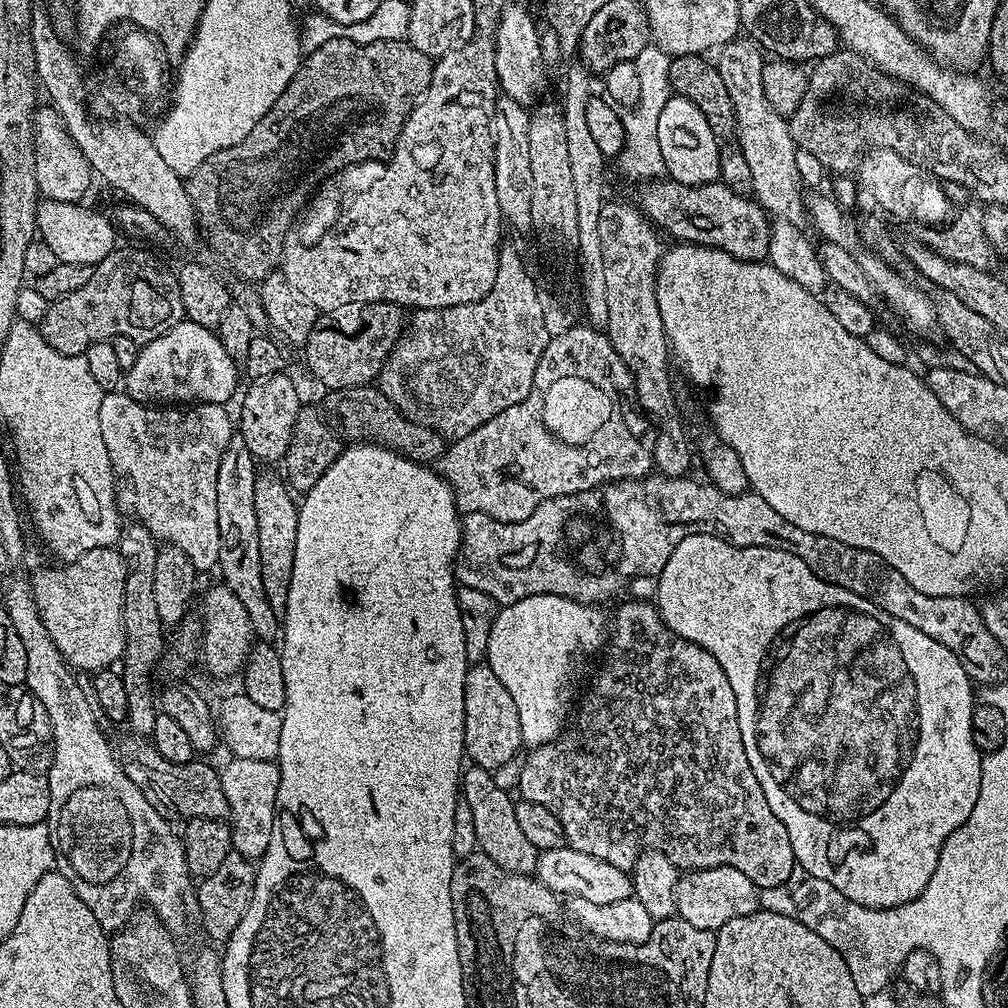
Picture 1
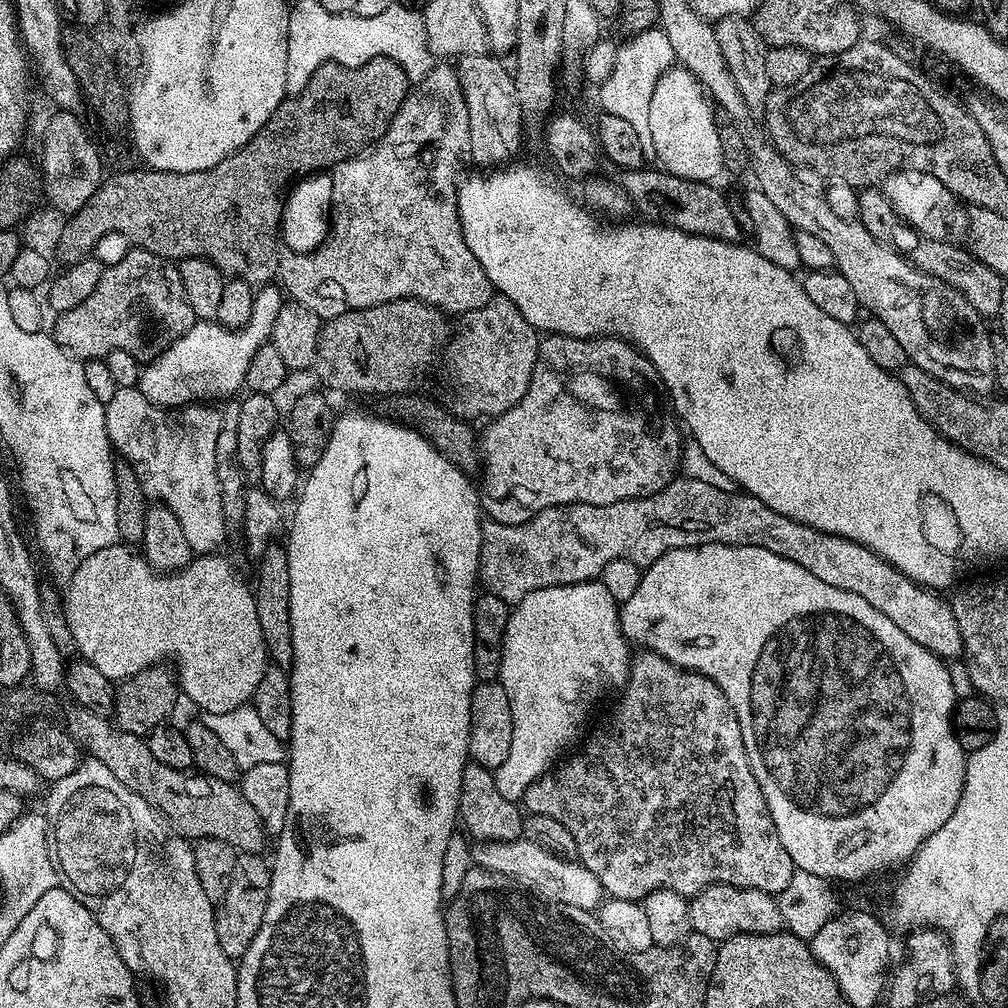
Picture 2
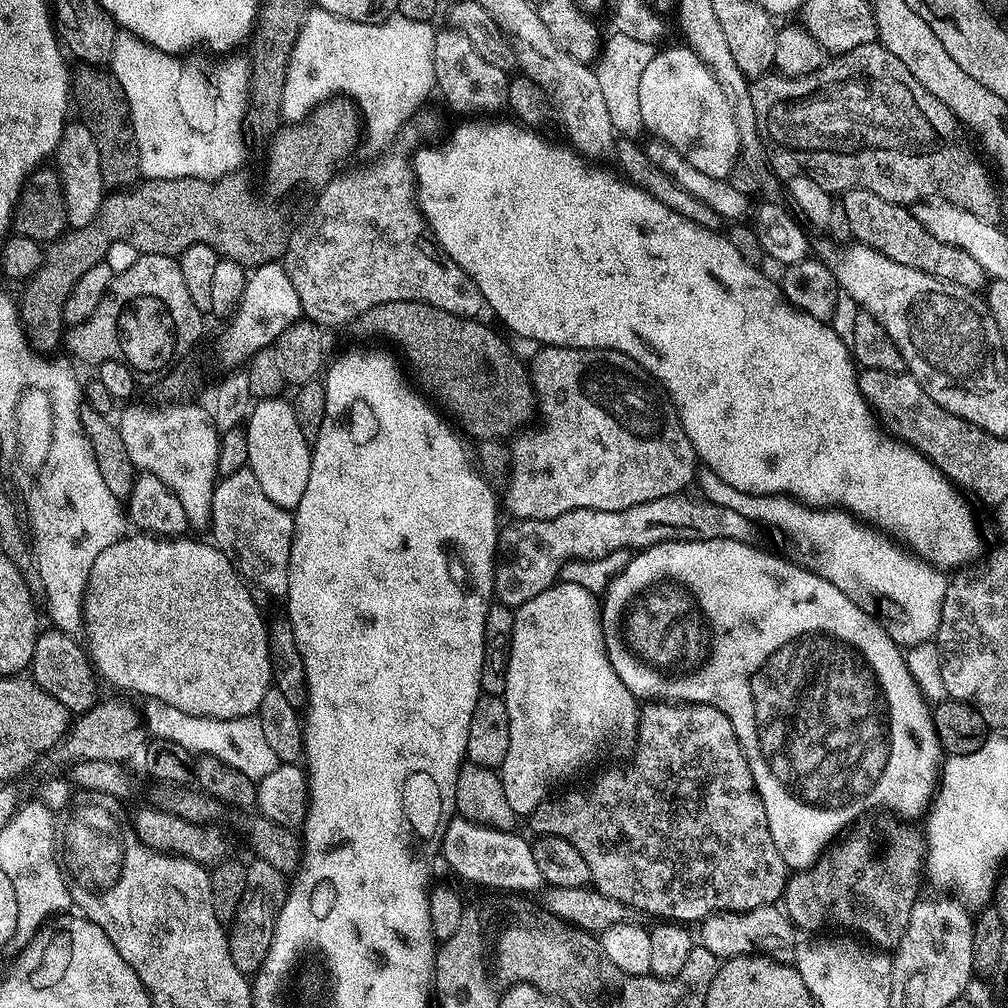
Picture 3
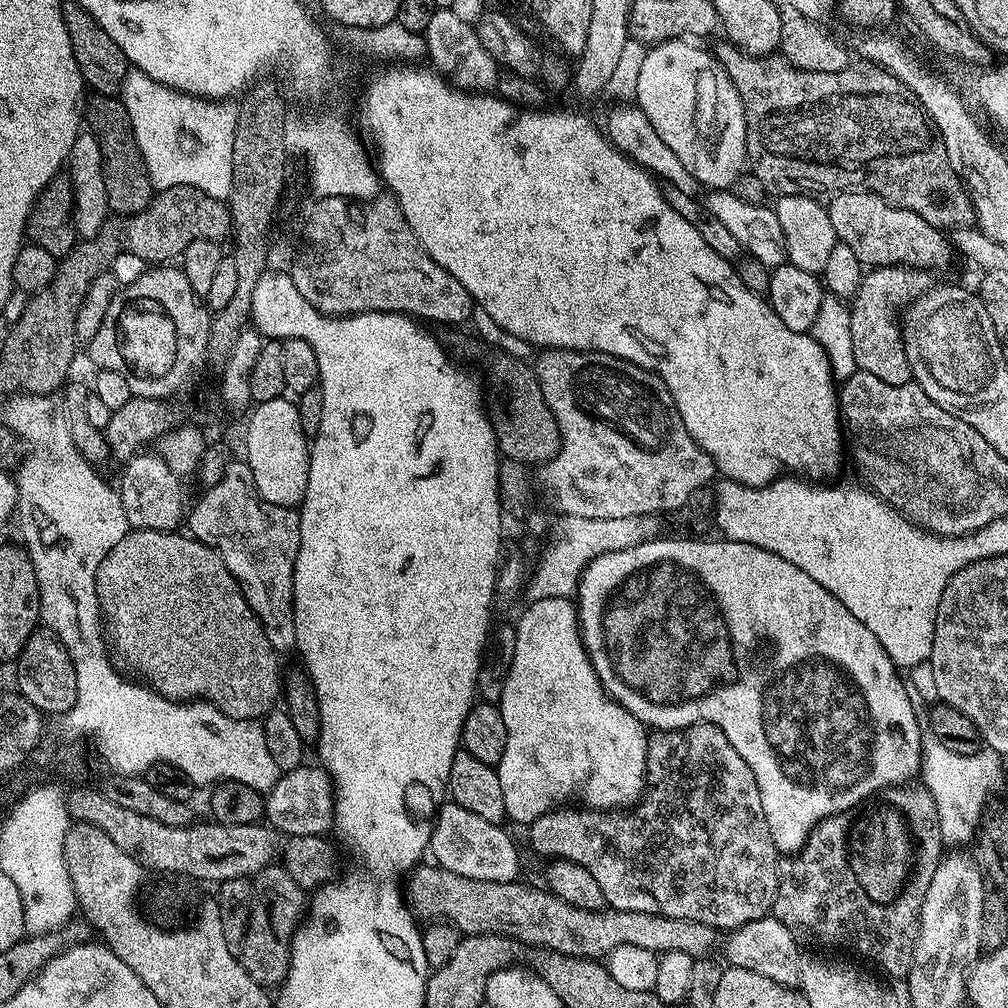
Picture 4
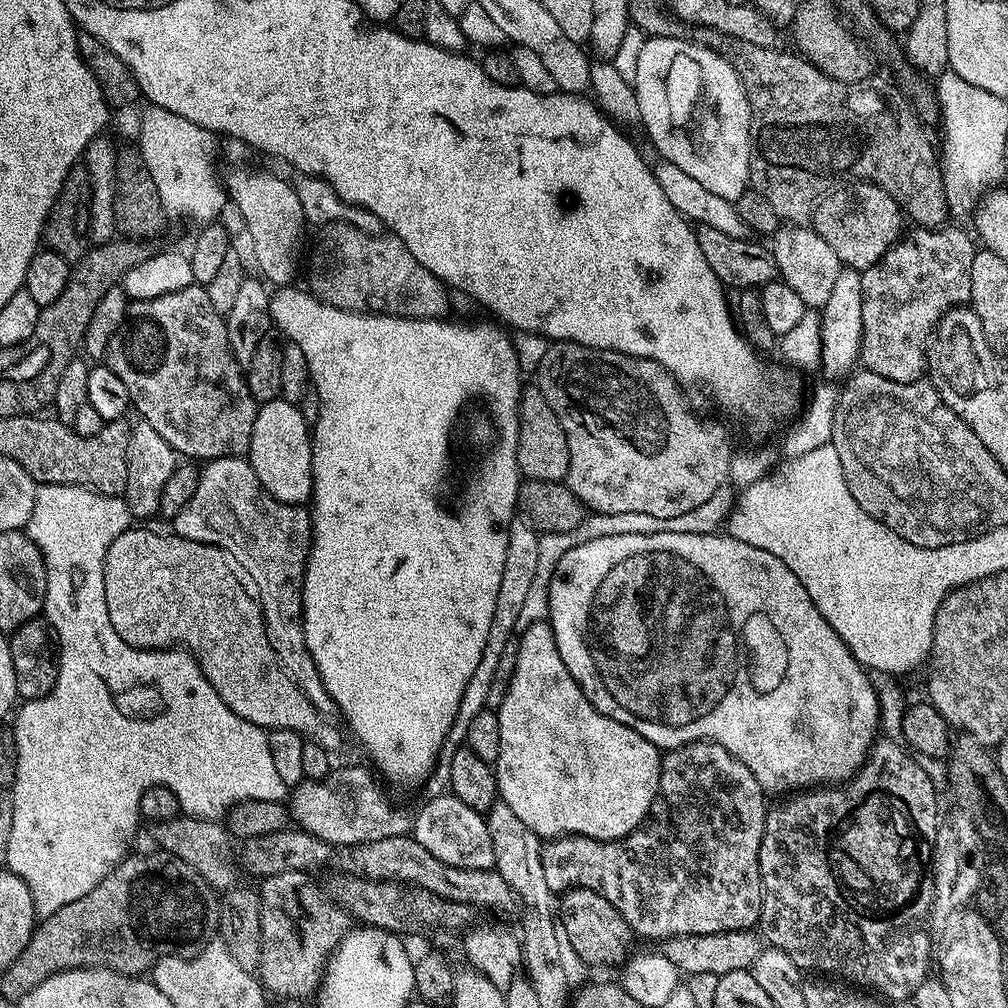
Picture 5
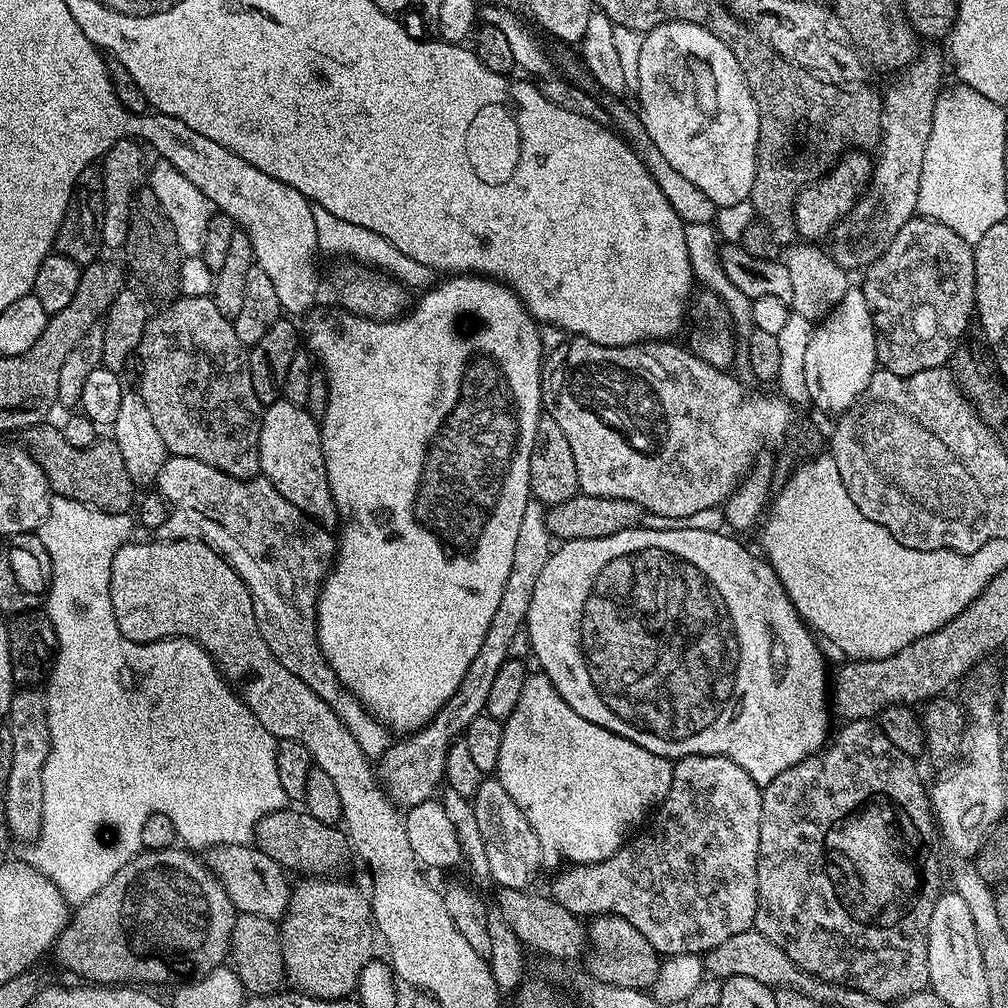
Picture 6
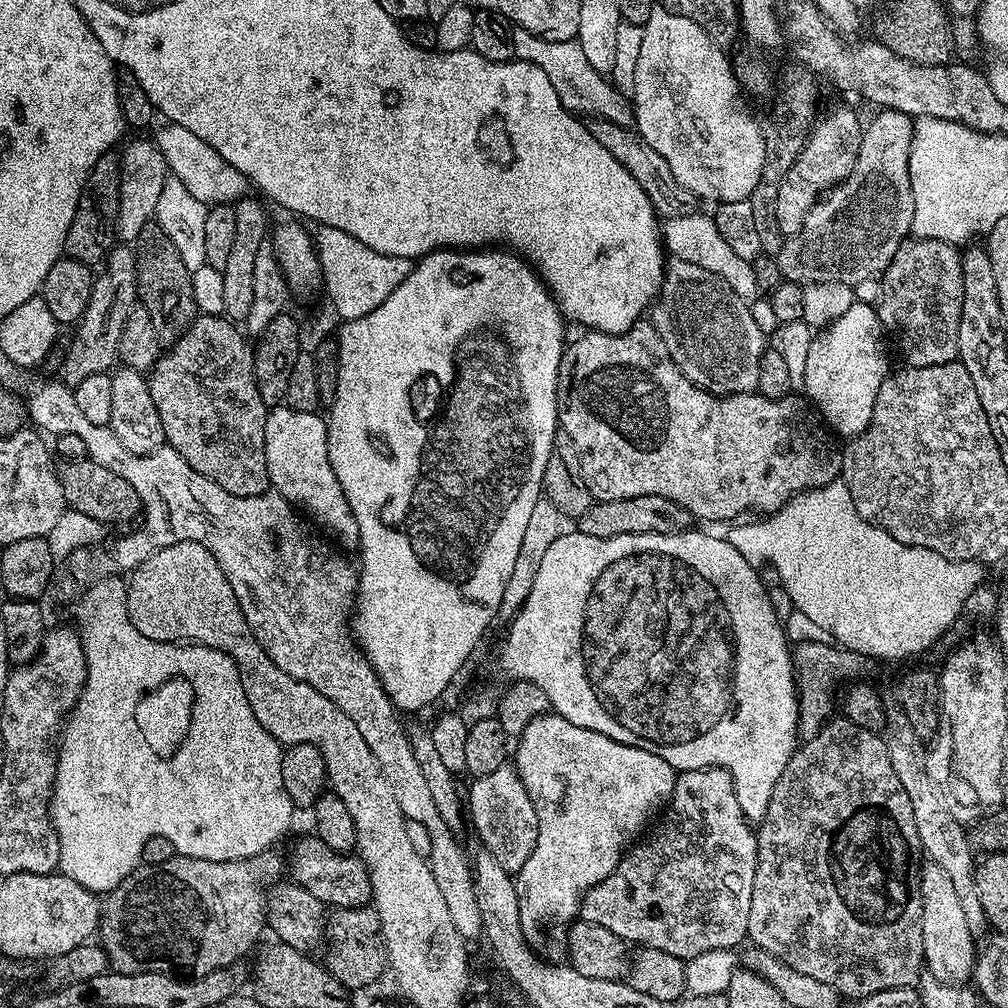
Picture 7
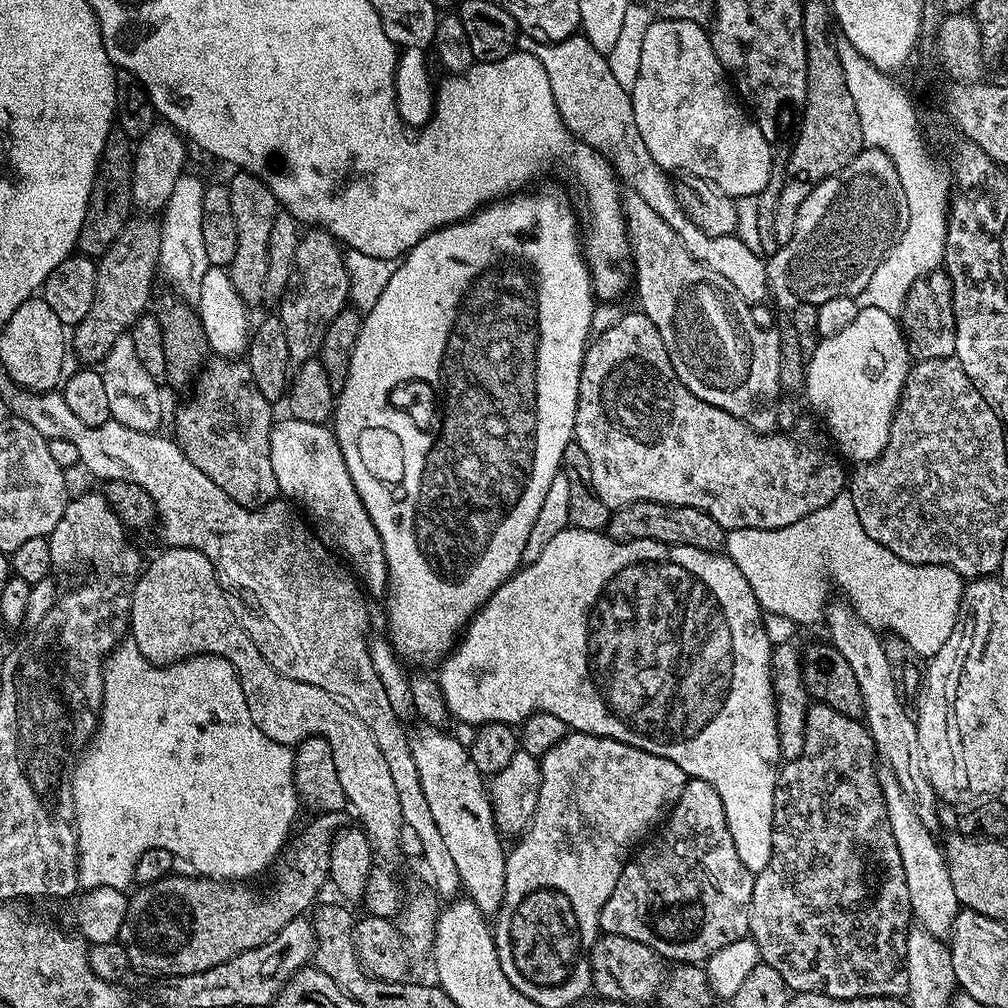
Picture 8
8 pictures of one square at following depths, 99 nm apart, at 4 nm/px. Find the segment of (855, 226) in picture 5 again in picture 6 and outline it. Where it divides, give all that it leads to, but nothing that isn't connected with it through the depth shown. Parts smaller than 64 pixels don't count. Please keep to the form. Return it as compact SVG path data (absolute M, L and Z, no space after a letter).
M845 151L820 179L812 181L807 188L802 188L796 196L796 203L792 205L797 237L808 242L817 241L818 236L827 237L838 221L852 209L856 197L862 191L862 186L867 185L873 163L873 157L867 151Z

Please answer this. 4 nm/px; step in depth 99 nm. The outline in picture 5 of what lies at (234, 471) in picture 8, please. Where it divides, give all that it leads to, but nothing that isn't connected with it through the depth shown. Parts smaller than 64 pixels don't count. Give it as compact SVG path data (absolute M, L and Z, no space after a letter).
M193 282L182 290L174 290L174 294L162 294L158 298L131 301L128 305L128 318L122 331L112 339L108 347L106 365L122 378L123 385L129 390L129 398L135 411L140 411L139 419L145 424L154 426L154 430L158 430L158 434L162 434L162 438L166 438L166 442L181 457L192 462L207 462L223 456L247 457L250 438L254 434L254 418L258 405L248 389L245 369L232 357L227 319L218 310L214 310L207 287Z

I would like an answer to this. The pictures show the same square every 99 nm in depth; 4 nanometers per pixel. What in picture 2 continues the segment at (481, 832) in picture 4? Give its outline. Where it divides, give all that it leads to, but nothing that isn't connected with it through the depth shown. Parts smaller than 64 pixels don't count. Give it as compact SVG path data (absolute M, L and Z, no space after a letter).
M523 838L510 842L489 840L477 843L474 864L477 868L509 876L529 893L551 900L553 904L562 904L565 908L581 908L583 912L591 913L599 909L606 896L599 878L585 864L572 858L555 856L553 852L542 850L542 846L534 846L534 842Z

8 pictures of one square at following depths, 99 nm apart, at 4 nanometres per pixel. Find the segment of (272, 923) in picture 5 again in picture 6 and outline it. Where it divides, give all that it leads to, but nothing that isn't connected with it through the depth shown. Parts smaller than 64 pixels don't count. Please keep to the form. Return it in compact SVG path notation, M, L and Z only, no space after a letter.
M304 878L299 882L300 885L291 889L291 900L289 902L288 911L284 913L283 919L279 921L280 945L282 946L282 958L284 959L284 975L287 983L291 985L295 991L303 992L305 996L315 996L317 1000L343 1000L351 997L357 991L360 975L362 970L373 959L372 947L375 946L376 940L378 944L378 929L372 918L372 901L369 893L364 892L360 888L355 888L352 884L343 884L342 881L336 880L340 878Z

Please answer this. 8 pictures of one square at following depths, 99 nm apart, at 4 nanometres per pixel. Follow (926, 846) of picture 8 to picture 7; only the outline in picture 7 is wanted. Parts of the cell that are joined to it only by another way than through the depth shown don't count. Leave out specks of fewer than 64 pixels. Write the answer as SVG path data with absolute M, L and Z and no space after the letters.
M928 862L921 867L920 896L924 900L922 902L920 925L922 926L922 950L924 951L924 963L927 971L940 980L949 982L967 981L971 977L972 965L976 962L978 952L976 945L973 944L975 941L970 926L966 926L966 914L962 910L962 901L954 890L954 882L950 882L950 877L946 874L946 870L942 870L942 866Z

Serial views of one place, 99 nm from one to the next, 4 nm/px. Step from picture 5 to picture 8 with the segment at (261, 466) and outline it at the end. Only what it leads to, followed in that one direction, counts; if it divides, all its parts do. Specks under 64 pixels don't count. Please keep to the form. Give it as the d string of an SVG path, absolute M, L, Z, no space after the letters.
M277 419L273 423L270 434L270 466L274 466L274 478L278 478L280 496L291 501L307 517L325 548L340 548L339 555L346 561L352 575L369 597L383 597L388 586L388 563L382 550L382 538L378 538L378 530L374 530L374 522L370 522L370 514L366 514L366 506L362 506L362 498L358 498L358 490L354 490L354 478L350 478L350 470L346 470L335 431L323 424L283 419Z

